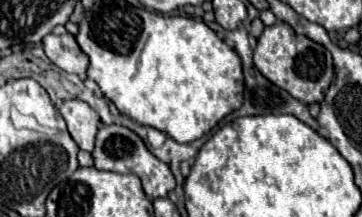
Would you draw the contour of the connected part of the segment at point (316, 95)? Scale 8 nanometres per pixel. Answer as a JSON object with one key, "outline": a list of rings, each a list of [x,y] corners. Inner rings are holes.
{"outline":[[[280,20],[272,26],[266,26],[262,36],[258,38],[258,46],[254,50],[254,66],[264,78],[286,90],[302,104],[322,102],[334,78],[330,52],[324,46],[308,40],[306,36],[298,36],[288,24]]]}

